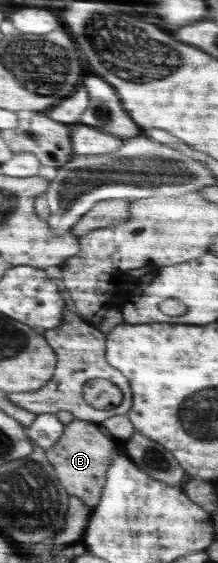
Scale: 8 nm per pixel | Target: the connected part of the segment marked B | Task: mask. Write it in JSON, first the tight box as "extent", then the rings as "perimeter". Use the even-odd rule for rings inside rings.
{"extent":[45,419,117,508],"perimeter":[[[75,419],[72,423],[65,424],[62,437],[45,454],[69,495],[79,497],[87,506],[93,508],[101,498],[108,466],[113,453],[117,451],[116,441],[103,435],[97,423]]]}

